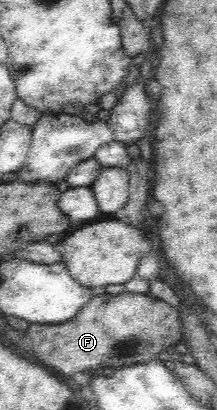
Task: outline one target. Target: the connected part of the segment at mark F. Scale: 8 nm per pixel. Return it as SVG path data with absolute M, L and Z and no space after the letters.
M126 291L90 298L78 314L62 326L30 324L22 342L28 344L28 354L34 352L34 356L49 369L54 368L70 379L76 372L86 372L90 368L122 368L138 362L150 362L182 338L182 325L181 313L167 301L150 293L132 294Z

